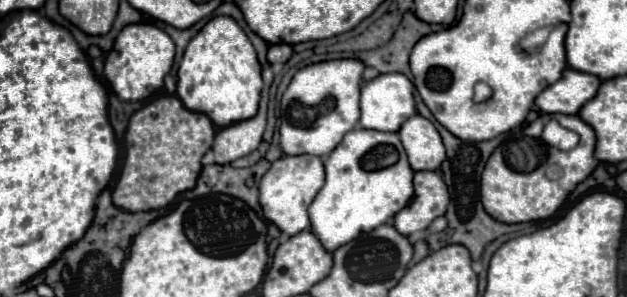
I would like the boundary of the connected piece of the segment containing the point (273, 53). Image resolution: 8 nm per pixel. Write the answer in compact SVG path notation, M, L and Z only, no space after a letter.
M272 45L268 49L268 61L270 63L286 63L292 55L292 47L290 45Z

